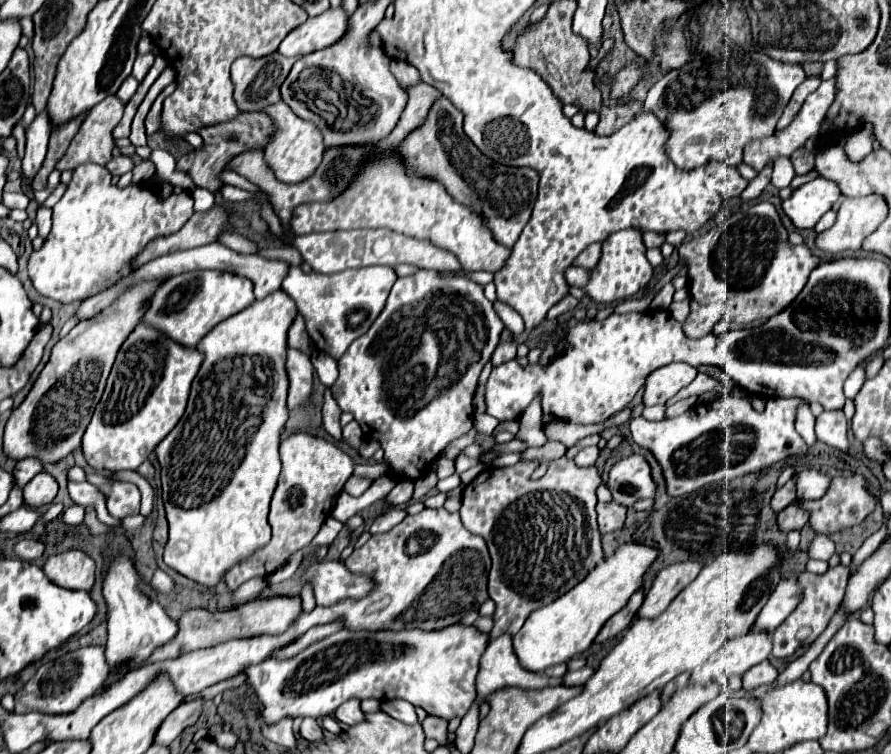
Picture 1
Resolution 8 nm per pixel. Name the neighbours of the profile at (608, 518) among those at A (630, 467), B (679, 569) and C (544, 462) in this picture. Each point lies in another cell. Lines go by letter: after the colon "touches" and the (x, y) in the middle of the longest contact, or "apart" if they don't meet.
A: touches (620, 504)
B: apart
C: apart

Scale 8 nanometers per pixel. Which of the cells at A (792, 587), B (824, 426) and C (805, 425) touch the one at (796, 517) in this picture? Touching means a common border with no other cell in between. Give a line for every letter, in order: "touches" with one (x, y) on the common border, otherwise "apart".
A: apart
B: apart
C: apart

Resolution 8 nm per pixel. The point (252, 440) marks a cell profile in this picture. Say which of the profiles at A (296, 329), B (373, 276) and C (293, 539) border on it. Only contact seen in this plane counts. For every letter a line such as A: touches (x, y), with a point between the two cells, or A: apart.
A: touches (289, 327)
B: touches (291, 298)
C: touches (268, 512)

